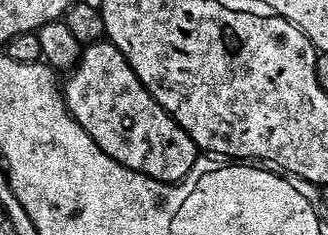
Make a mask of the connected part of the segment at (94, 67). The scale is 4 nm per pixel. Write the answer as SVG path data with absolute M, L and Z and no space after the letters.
M108 38L84 44L77 64L64 79L65 108L75 121L79 121L79 125L83 125L83 129L87 129L91 141L95 141L107 157L119 161L119 165L143 173L159 183L180 183L199 162L195 141L191 141L171 113L151 97L135 69L131 69L127 57L123 57Z

